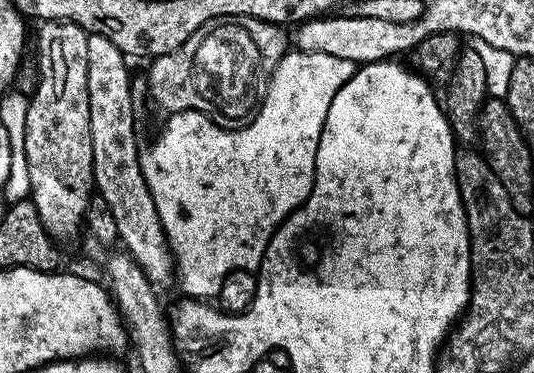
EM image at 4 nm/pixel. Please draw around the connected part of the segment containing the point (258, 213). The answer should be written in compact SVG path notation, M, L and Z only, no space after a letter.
M289 50L278 61L262 109L256 112L251 123L237 131L227 131L213 119L172 117L168 128L146 147L140 156L140 168L154 197L168 248L172 250L174 275L188 294L185 296L196 301L212 301L219 296L222 281L226 281L230 272L259 272L272 234L279 231L281 223L302 206L312 192L318 141L326 113L330 113L330 101L334 101L334 93L350 81L356 69L357 64L342 61L342 57Z

